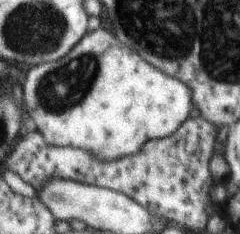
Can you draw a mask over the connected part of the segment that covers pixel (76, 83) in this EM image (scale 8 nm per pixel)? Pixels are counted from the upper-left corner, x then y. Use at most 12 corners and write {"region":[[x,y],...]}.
{"region":[[100,21],[25,75],[30,127],[103,161],[173,134],[193,92]]}

